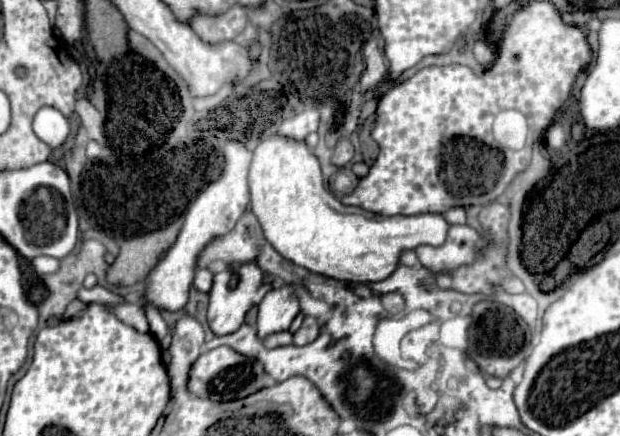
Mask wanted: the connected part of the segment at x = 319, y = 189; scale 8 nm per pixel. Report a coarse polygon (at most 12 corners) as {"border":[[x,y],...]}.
{"border":[[271,134],[251,210],[287,260],[377,282],[441,246],[441,214],[341,204],[303,140]]}

